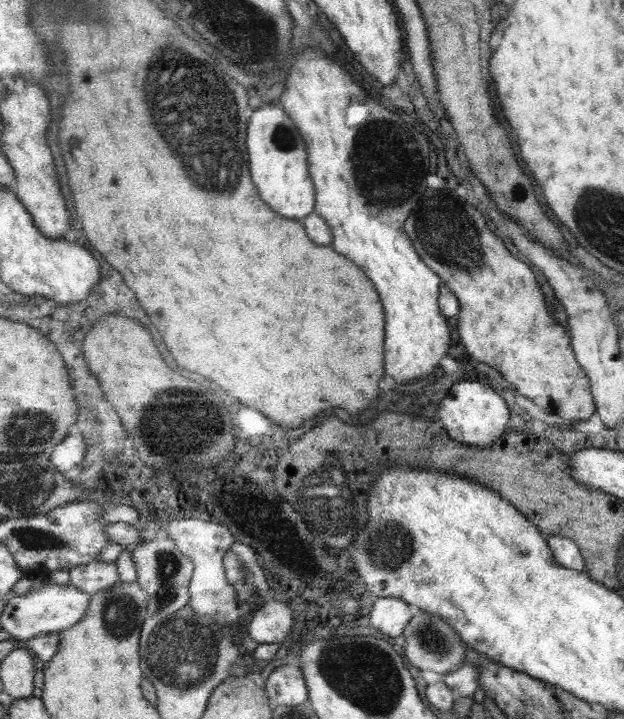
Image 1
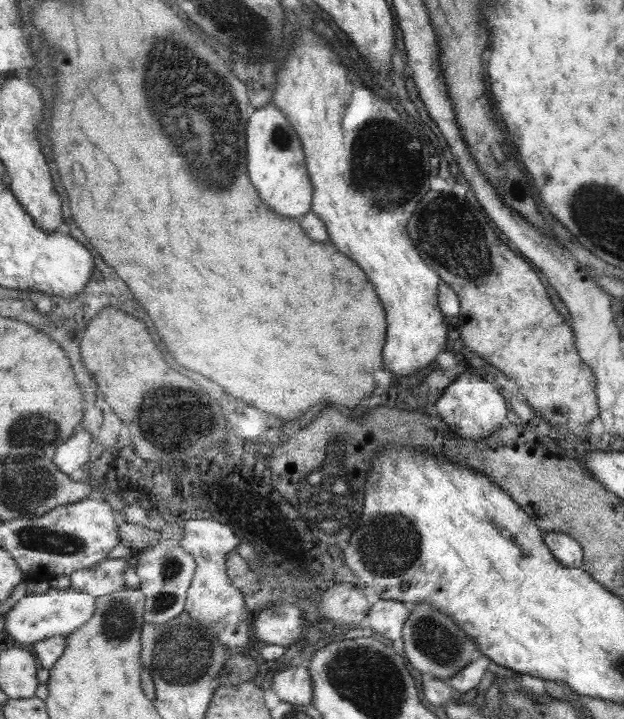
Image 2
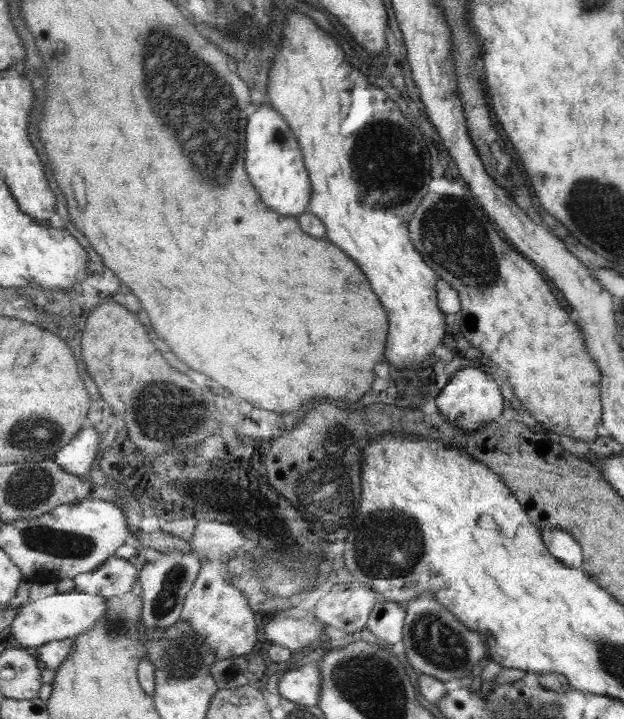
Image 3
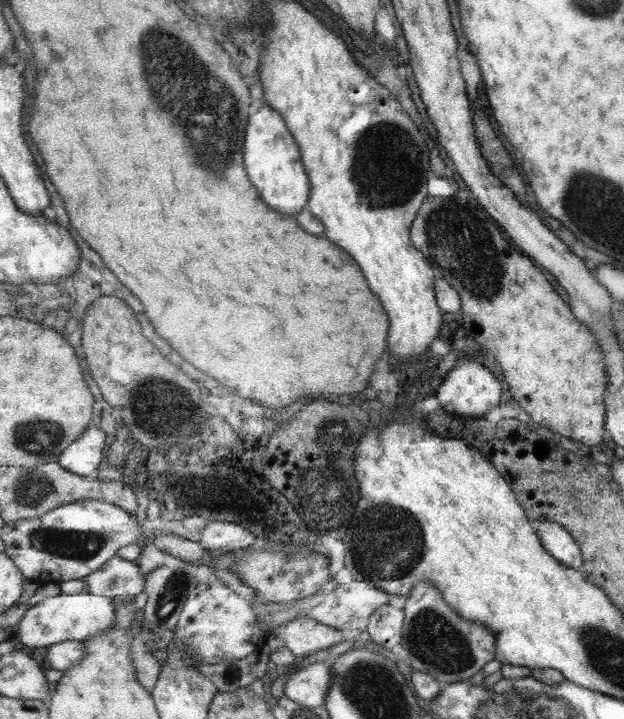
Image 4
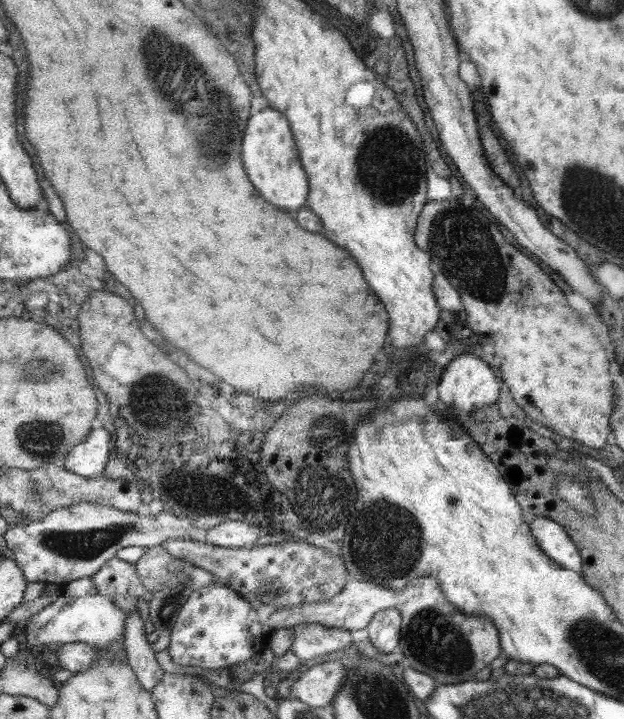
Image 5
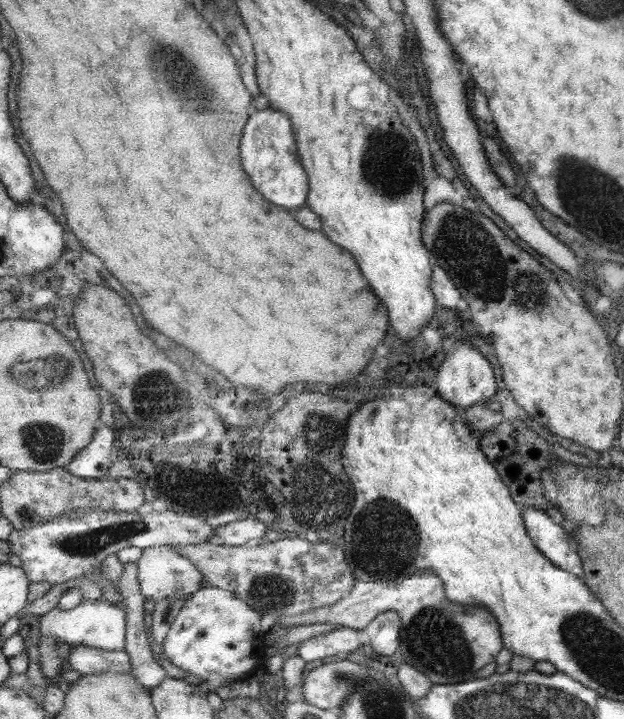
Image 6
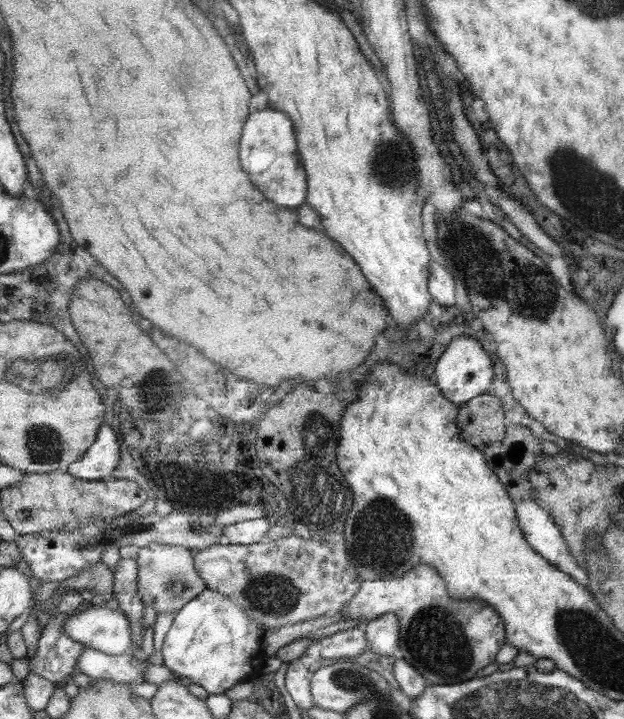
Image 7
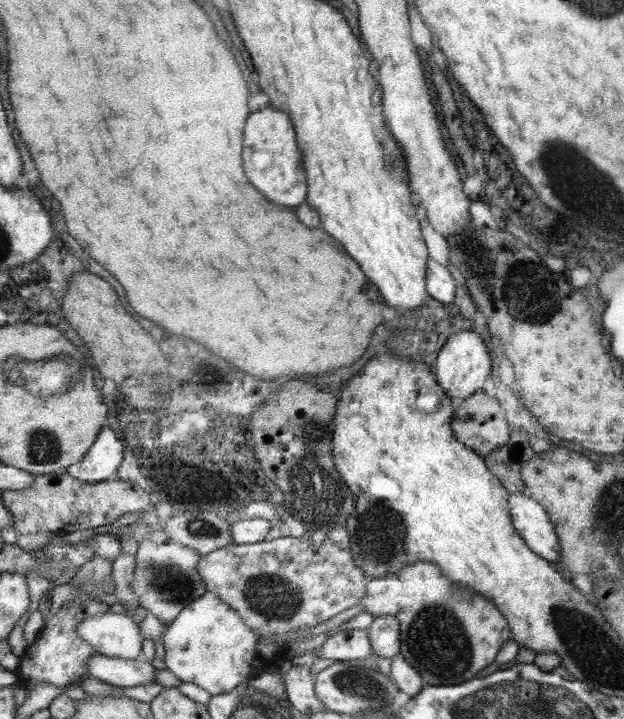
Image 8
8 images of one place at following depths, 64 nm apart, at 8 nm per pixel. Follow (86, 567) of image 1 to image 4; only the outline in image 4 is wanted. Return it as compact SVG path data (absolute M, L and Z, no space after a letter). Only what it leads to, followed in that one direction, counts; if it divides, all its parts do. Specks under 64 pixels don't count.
M116 555L106 560L95 572L79 579L86 584L82 592L97 596L133 596L143 591L143 577L136 563Z

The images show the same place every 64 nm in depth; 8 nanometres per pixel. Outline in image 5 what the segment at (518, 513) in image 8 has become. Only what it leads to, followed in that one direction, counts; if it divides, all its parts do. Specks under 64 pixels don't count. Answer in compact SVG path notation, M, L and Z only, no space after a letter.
M532 515L527 518L527 521L541 550L553 562L564 567L565 570L580 572L583 563L579 558L577 546L569 540L569 536L565 534L565 530L559 526L559 523L555 524L553 519L549 520L539 515Z

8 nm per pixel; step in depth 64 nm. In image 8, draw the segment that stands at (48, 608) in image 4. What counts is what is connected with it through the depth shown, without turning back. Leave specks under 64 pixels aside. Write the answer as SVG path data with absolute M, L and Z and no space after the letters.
M107 611L83 618L76 626L76 633L103 656L123 660L141 657L143 635L128 614Z

